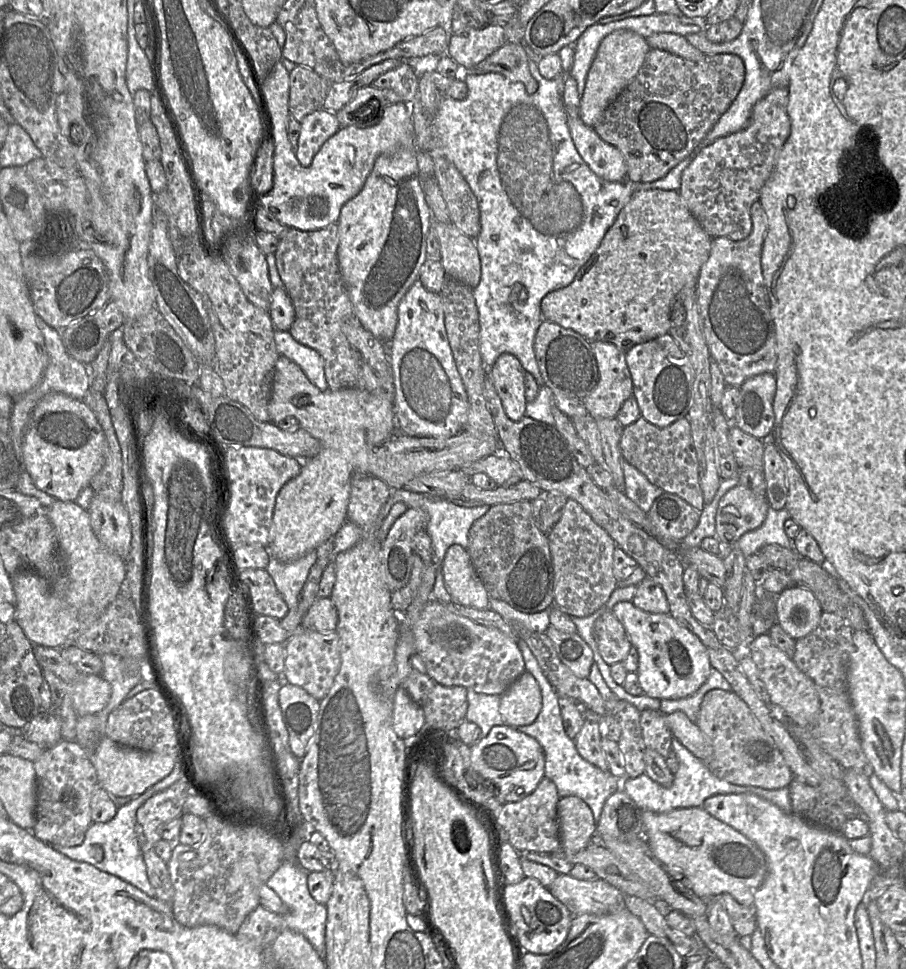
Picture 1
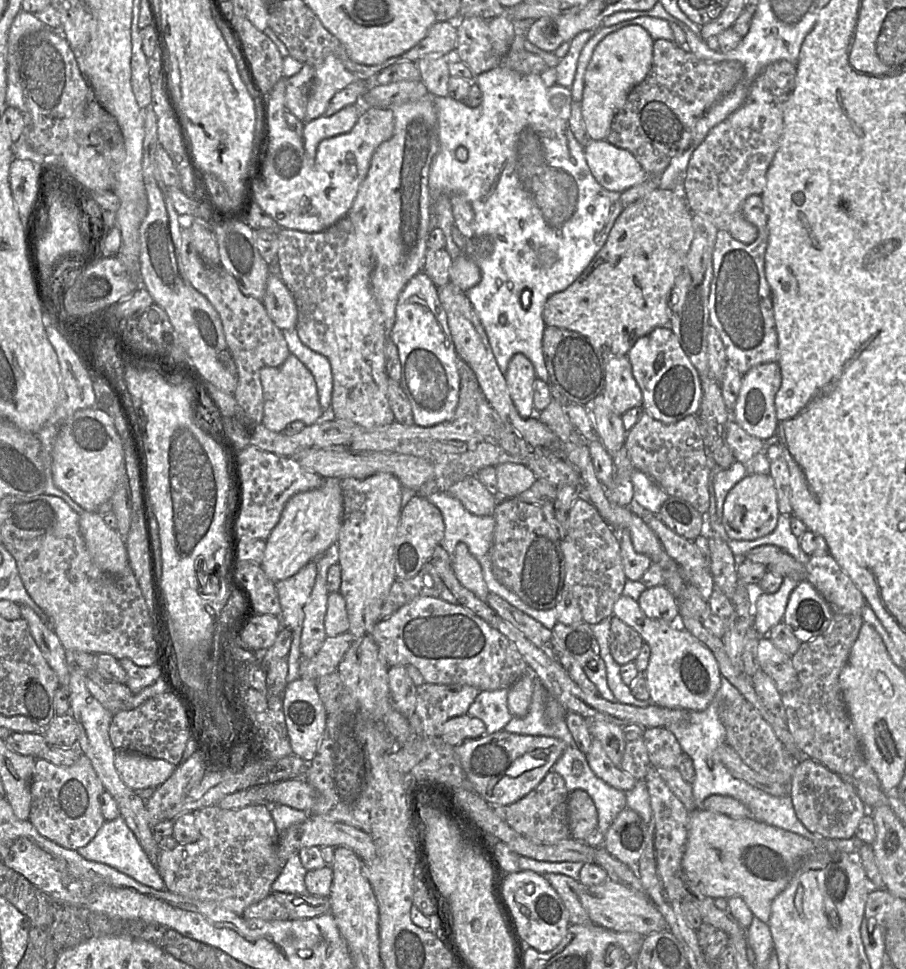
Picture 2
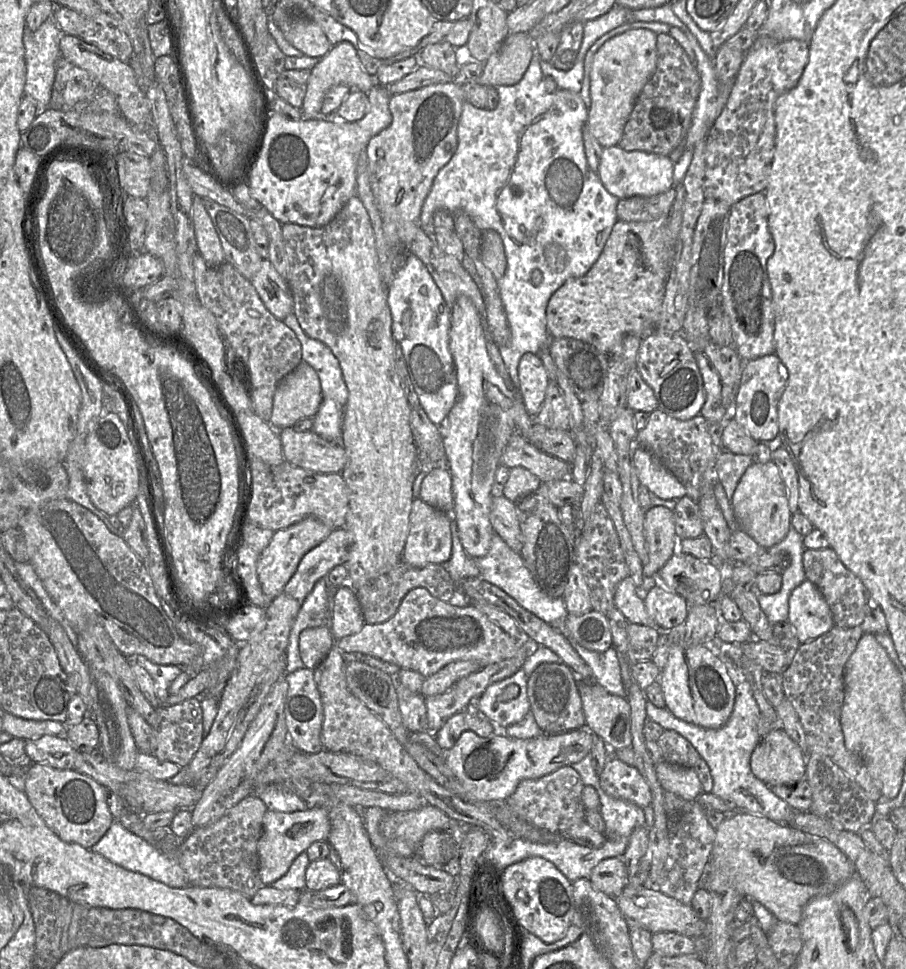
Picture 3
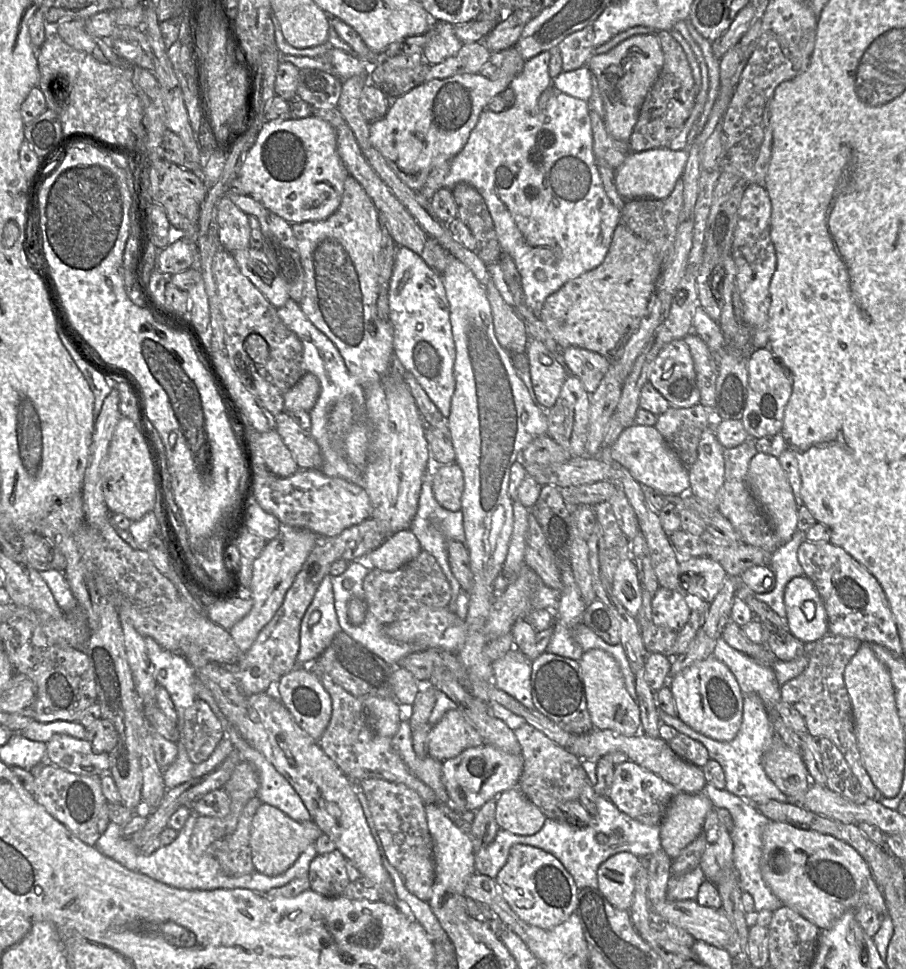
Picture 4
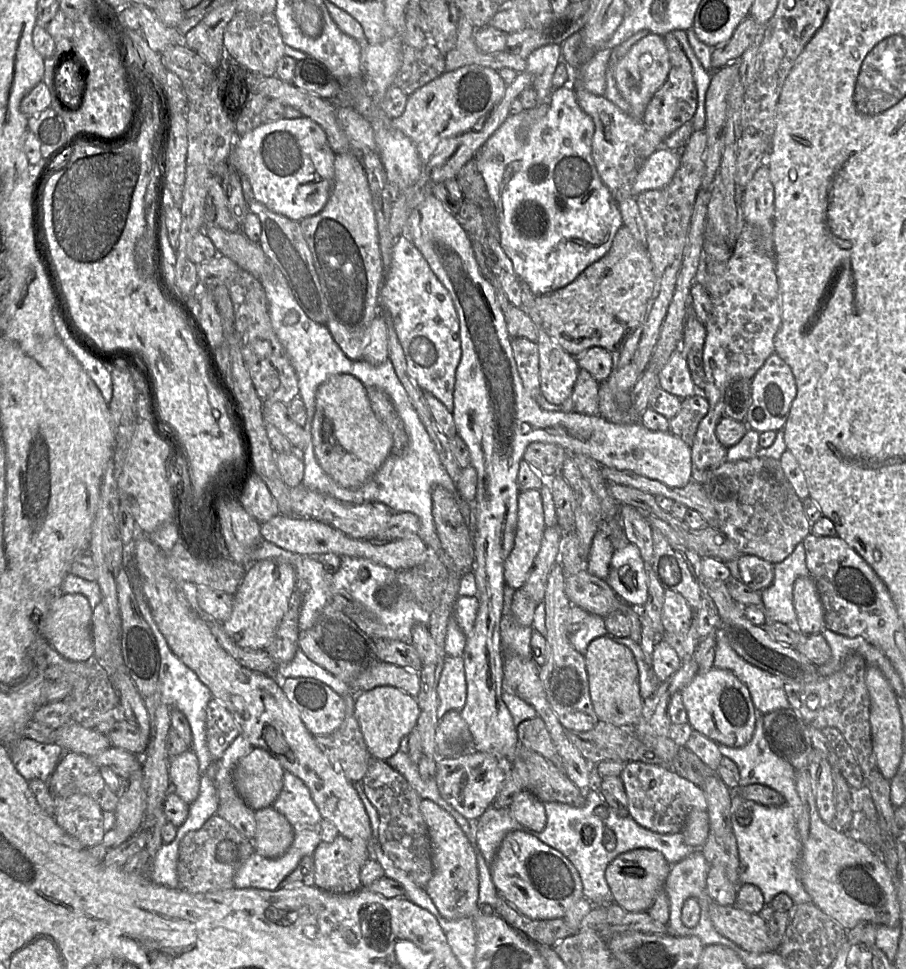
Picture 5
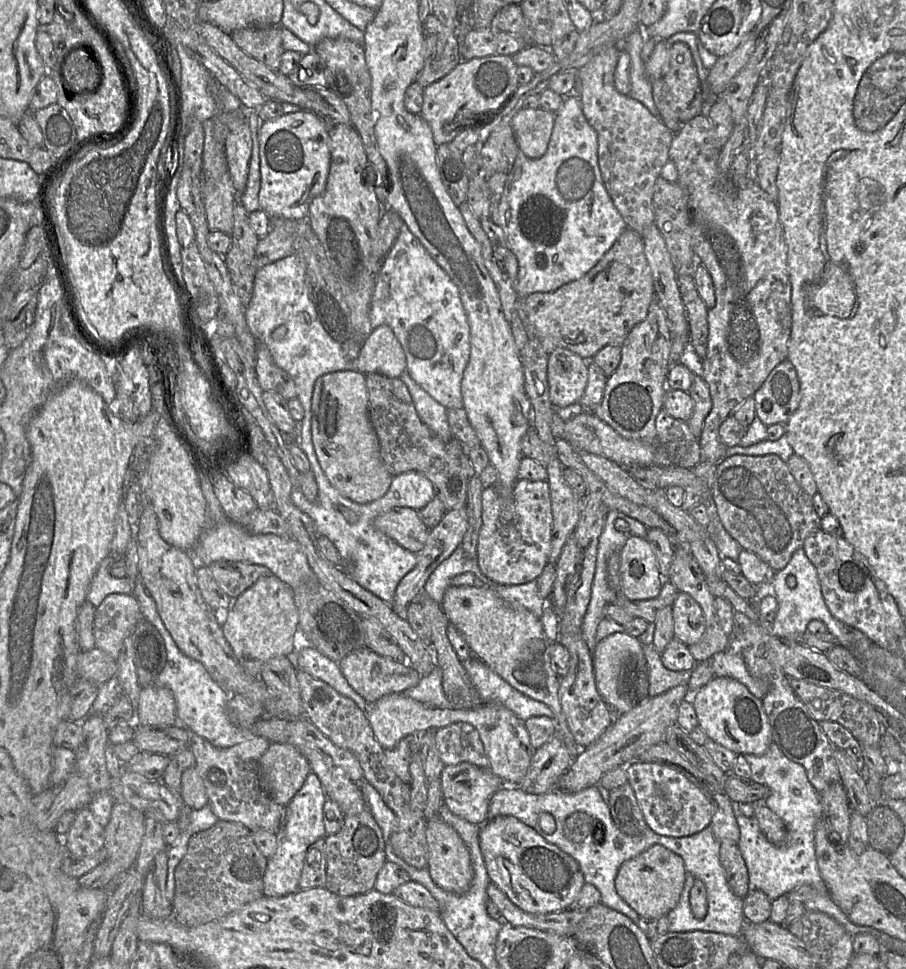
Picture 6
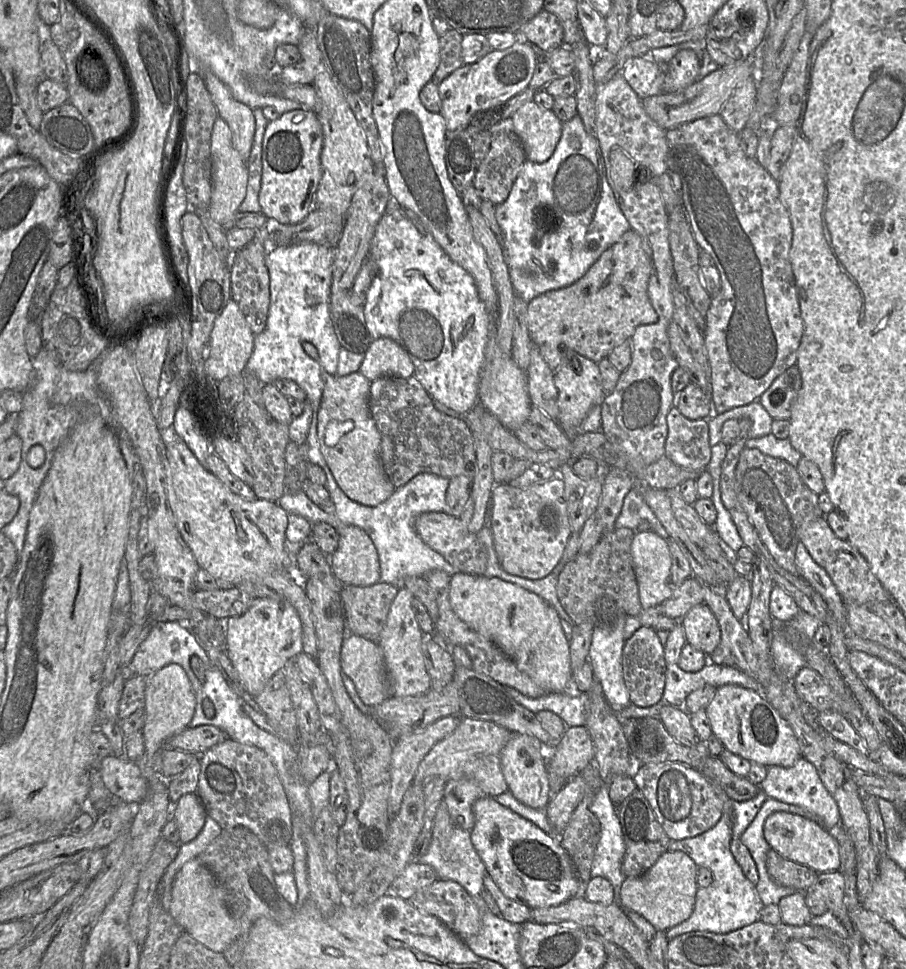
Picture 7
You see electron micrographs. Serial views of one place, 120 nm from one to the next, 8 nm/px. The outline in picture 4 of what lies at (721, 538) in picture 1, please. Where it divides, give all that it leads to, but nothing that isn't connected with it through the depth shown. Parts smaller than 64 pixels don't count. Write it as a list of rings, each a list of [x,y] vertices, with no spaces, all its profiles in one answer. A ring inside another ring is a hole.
[[[757,453],[749,463],[745,481],[753,497],[767,516],[777,537],[783,543],[790,541],[797,531],[798,506],[778,458],[769,454]]]

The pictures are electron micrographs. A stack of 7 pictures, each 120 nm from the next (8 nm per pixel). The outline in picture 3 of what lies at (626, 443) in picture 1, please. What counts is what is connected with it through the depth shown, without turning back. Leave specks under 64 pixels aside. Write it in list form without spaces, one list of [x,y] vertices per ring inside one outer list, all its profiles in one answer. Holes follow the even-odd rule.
[[[656,409],[649,414],[647,425],[637,432],[638,446],[655,456],[685,487],[686,496],[696,503],[700,498],[700,485],[705,471],[715,467],[718,451],[707,430],[706,420],[700,414],[689,420],[678,420]]]

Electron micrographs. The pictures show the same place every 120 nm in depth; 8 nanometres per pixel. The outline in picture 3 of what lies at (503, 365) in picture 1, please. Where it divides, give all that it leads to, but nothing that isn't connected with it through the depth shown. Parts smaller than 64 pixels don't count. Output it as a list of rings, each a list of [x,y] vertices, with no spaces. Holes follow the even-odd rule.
[[[525,353],[519,362],[518,379],[520,398],[527,413],[534,418],[541,410],[550,383],[542,359],[533,353]]]

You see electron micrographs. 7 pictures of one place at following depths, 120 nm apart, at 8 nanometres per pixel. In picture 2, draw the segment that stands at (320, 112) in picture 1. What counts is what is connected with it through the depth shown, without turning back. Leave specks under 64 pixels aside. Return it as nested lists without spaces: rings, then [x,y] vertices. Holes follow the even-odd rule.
[[[350,104],[331,116],[303,121],[302,139],[306,153],[314,158],[318,144],[325,138],[349,132],[360,116],[360,107]]]

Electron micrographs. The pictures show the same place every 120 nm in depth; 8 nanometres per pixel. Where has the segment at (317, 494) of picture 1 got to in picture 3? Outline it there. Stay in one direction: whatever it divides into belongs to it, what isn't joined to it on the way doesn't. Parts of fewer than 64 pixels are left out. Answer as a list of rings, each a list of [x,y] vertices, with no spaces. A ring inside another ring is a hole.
[[[302,360],[277,385],[269,423],[279,431],[293,427],[300,419],[313,419],[319,410],[321,401],[319,376],[312,366]],[[306,517],[301,521],[274,532],[269,545],[262,551],[257,562],[257,574],[264,594],[272,601],[283,590],[296,572],[303,556],[323,542],[333,529],[317,518]]]

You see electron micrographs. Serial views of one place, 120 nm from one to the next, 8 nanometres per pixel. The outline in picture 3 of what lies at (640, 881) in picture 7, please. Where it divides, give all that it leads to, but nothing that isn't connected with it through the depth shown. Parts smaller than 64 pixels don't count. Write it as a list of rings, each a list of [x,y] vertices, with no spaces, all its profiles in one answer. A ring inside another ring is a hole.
[[[621,857],[601,860],[592,870],[590,882],[598,891],[617,898],[627,886],[627,871]]]

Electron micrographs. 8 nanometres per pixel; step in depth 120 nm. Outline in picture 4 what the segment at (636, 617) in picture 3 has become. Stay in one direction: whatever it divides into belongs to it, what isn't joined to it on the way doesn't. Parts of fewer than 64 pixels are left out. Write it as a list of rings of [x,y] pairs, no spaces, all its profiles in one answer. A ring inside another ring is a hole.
[[[632,558],[622,560],[614,573],[612,588],[627,612],[636,618],[642,605],[642,587]]]

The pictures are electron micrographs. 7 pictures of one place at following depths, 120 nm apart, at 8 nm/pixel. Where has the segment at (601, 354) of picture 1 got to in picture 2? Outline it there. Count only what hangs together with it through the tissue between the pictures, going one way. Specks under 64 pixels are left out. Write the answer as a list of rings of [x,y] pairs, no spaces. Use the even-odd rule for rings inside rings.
[[[611,356],[605,359],[605,385],[602,395],[619,416],[634,407],[642,407],[642,392],[632,374],[627,356]]]

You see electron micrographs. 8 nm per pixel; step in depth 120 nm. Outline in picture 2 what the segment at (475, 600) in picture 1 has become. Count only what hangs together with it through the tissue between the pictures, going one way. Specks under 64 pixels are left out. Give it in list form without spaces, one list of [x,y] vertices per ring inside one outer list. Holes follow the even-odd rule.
[[[459,542],[456,545],[451,562],[453,571],[461,585],[480,600],[486,601],[490,592],[484,581],[481,567],[464,543]]]

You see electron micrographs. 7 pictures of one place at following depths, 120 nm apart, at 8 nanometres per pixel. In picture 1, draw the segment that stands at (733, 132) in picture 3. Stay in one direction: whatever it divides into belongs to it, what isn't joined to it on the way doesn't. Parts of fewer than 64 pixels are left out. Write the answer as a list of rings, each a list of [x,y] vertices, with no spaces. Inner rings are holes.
[[[787,87],[769,92],[754,106],[745,128],[714,141],[683,171],[678,193],[711,238],[726,237],[741,241],[750,235],[753,227],[750,208],[754,202],[759,201],[761,190],[790,136],[788,100]]]

